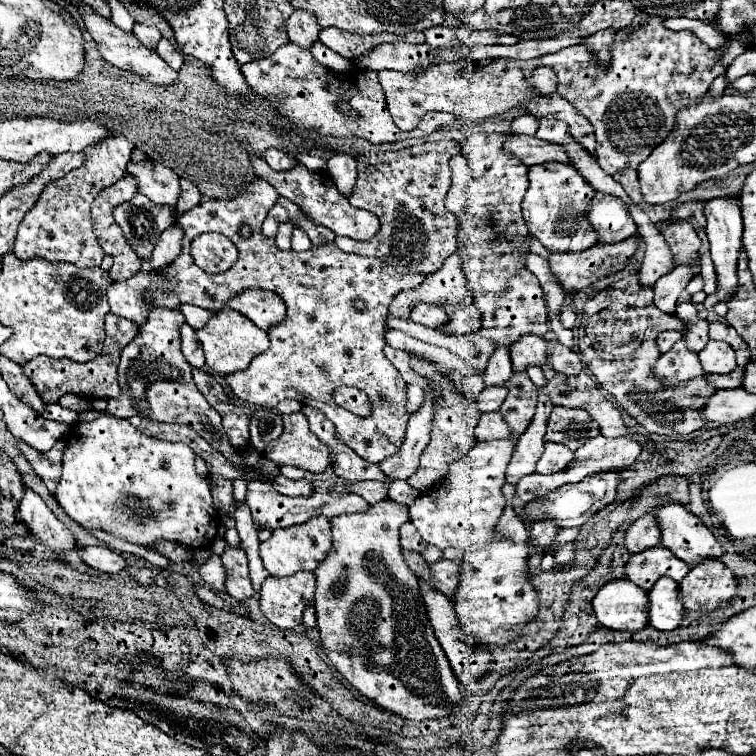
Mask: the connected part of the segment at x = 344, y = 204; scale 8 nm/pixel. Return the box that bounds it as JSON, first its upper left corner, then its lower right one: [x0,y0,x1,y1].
[249,156,377,240]

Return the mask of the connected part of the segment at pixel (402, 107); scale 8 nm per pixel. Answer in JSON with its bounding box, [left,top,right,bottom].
[379,60,595,156]

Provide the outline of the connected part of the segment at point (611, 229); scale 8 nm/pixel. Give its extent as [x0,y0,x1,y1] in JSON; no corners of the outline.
[589,192,637,244]

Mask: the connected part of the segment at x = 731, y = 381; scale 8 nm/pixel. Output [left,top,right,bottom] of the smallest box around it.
[707,366,745,390]

